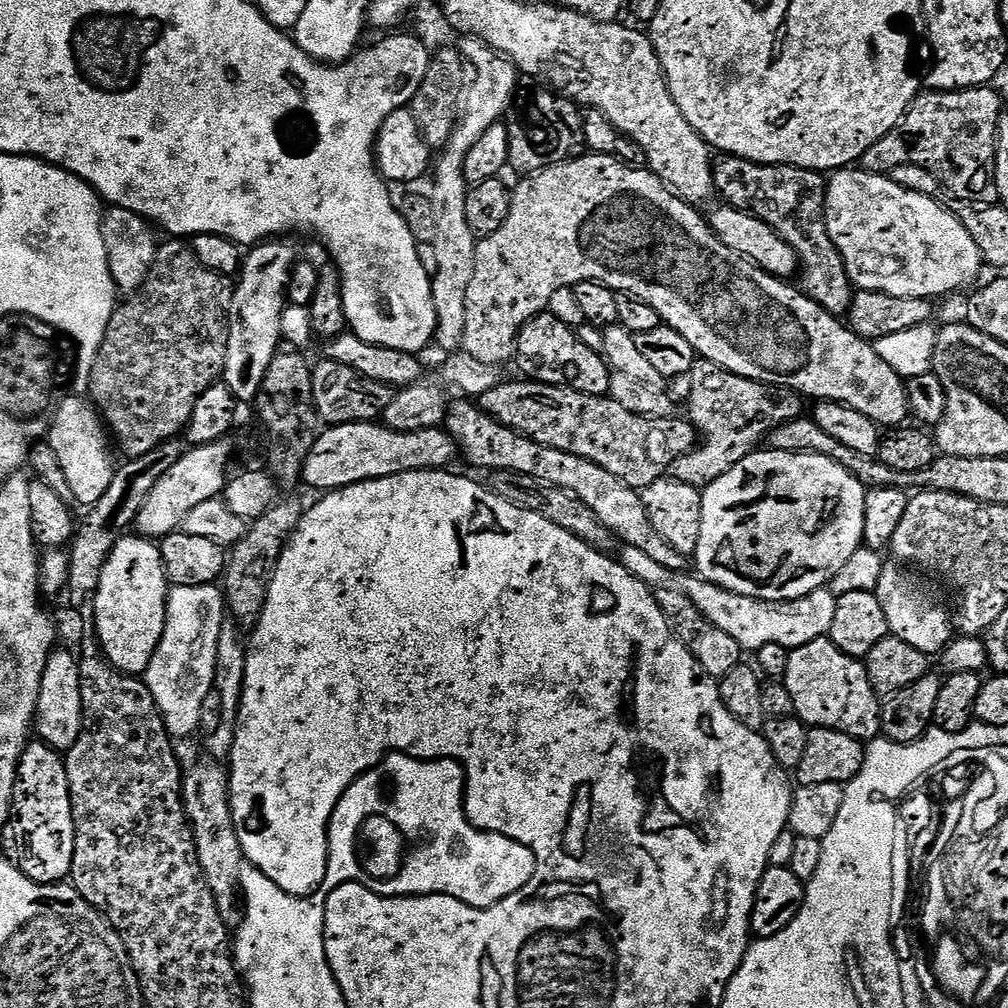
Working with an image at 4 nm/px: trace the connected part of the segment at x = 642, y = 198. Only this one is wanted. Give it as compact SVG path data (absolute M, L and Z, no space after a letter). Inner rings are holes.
M587 154L588 156L573 155L560 164L551 164L541 172L534 172L523 177L524 180L517 186L516 192L511 193L508 201L508 212L504 221L500 223L490 235L483 237L475 245L470 256L470 271L466 276L466 287L462 292L462 304L465 309L472 308L474 315L480 319L484 328L492 328L492 340L500 348L511 349L516 343L516 333L534 316L539 316L545 311L548 299L560 288L567 288L580 284L583 280L593 280L595 284L605 284L613 293L623 294L633 301L645 304L660 315L661 321L667 327L673 328L684 341L692 347L693 353L699 359L708 360L728 372L738 374L742 378L757 380L759 384L775 386L780 390L791 390L801 397L809 396L812 402L827 402L830 404L844 404L850 410L858 410L866 419L872 420L878 426L900 426L909 419L910 411L906 399L906 384L902 377L878 357L873 345L856 335L851 328L840 324L835 315L817 304L815 299L803 296L791 288L791 283L785 282L781 277L772 276L761 268L739 256L727 251L723 244L716 239L709 221L699 216L695 207L689 206L683 200L672 195L661 180L657 180L651 172L643 167L632 168L631 163L617 159L610 155Z

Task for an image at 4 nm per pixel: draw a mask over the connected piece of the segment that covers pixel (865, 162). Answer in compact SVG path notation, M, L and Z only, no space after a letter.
M995 87L964 88L960 91L921 91L908 104L904 117L888 131L870 150L866 150L860 157L858 164L863 171L891 173L894 166L922 166L935 178L937 185L944 188L952 196L964 200L960 202L976 202L979 196L990 192L990 165L996 151L996 138L1000 117L1000 103L1002 97Z

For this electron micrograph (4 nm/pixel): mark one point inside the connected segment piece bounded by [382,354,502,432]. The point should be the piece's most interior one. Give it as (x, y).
(418, 406)

